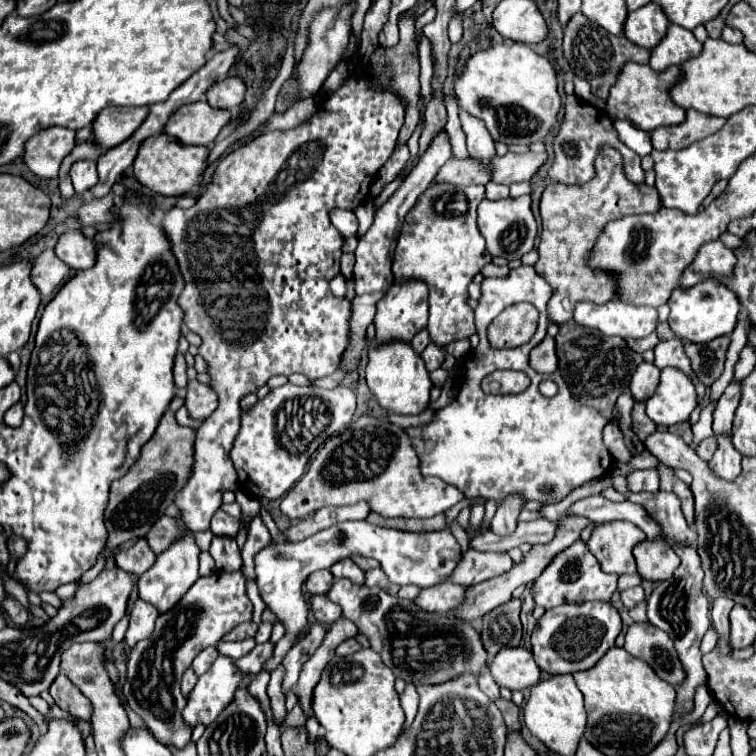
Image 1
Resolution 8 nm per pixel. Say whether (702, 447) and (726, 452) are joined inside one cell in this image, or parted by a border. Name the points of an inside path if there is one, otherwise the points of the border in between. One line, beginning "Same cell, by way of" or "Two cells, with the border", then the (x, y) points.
Two cells, with the border (708, 461), (711, 460), (713, 454), (715, 453), (715, 450), (717, 449), (716, 438), (714, 436)

